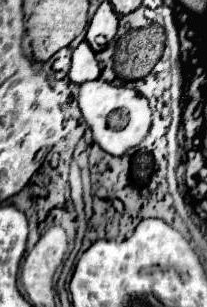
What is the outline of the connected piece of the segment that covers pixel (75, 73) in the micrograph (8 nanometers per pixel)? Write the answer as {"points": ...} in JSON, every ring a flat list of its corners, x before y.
{"points":[[80,42,80,46,74,50,74,56,72,56,70,80,74,84,84,84,88,80,98,80,98,78,100,78,100,68,96,62,96,56,86,42]]}

